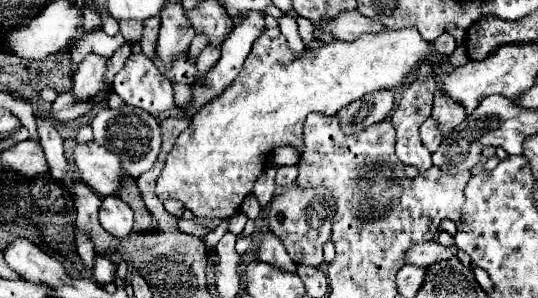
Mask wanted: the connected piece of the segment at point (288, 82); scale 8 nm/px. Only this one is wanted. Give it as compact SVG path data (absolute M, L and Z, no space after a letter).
M414 27L404 29L382 29L380 33L364 33L352 43L330 41L320 49L306 49L300 55L290 53L286 39L280 35L276 39L268 39L264 33L254 41L252 51L248 53L242 71L238 77L224 89L220 97L202 105L190 119L188 129L184 129L172 151L168 153L166 165L158 177L156 193L162 201L178 199L186 205L186 209L194 211L196 217L206 219L226 219L240 209L240 203L246 195L252 193L256 179L262 175L266 167L266 157L274 147L294 145L298 151L302 149L302 125L308 113L318 111L324 115L334 115L344 105L382 89L396 91L404 77L416 71L424 61L432 57L450 55L456 49L456 39L450 33L442 33L434 41L426 41Z

